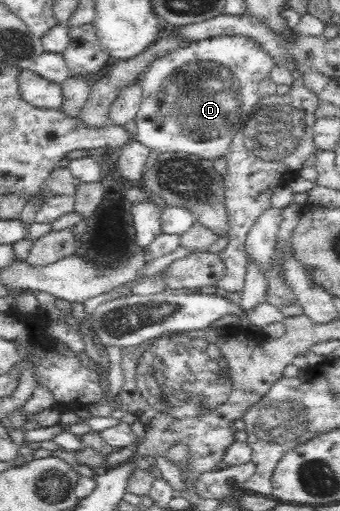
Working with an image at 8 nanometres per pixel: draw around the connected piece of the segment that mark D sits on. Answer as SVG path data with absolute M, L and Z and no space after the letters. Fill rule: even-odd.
M217 36L179 48L156 59L141 80L141 104L135 118L138 141L152 152L192 153L206 160L223 156L262 96L259 85L268 78L274 59L245 36Z

